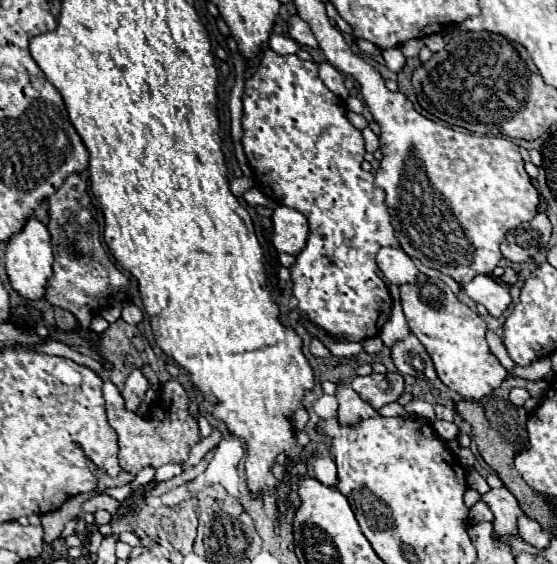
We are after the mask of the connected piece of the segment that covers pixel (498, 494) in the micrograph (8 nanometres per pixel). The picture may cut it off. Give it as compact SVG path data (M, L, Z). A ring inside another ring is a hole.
M498 487L482 495L482 499L488 503L488 507L494 513L494 523L492 523L494 533L500 539L504 539L504 535L508 533L516 533L516 519L518 515L522 515L522 509L518 507L516 497L506 487Z

